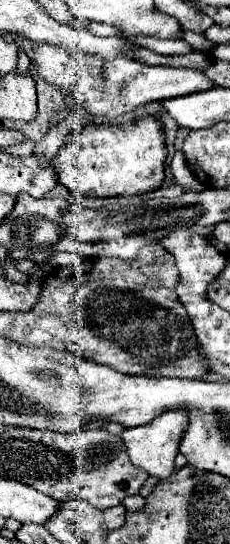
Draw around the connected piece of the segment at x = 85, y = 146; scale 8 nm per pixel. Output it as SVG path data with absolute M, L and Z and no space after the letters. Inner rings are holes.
M144 117L134 123L114 127L114 125L88 125L78 135L74 135L52 159L58 171L58 181L76 197L130 197L144 195L162 187L166 179L166 143L164 131L156 117Z

